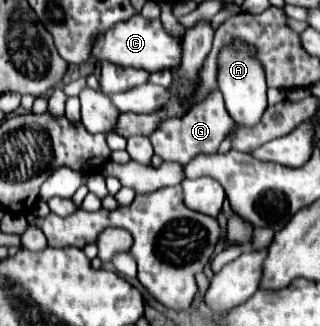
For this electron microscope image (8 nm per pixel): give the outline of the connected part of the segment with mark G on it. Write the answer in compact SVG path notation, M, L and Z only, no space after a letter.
M218 90L210 92L202 104L194 104L190 112L182 118L166 118L157 129L150 134L154 153L162 156L162 160L174 160L188 164L196 154L212 154L218 152L224 136L234 128L234 120L230 120L230 114L224 108L222 94Z

